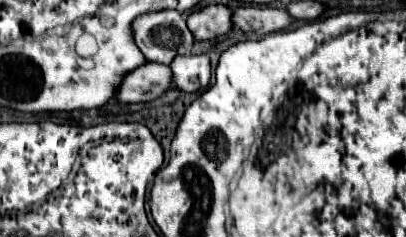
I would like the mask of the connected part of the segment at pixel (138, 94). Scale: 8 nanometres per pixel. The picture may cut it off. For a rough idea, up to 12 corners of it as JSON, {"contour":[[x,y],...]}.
{"contour":[[159,63],[133,69],[115,99],[145,103],[171,85],[171,69]]}

